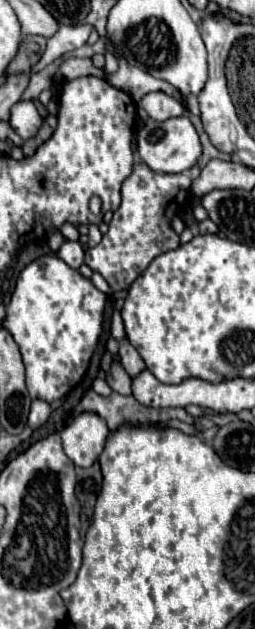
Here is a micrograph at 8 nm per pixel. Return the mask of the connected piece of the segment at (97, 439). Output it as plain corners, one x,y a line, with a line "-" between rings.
80,414
62,430
64,452
76,466
90,468
104,450
106,436
106,422
98,414

